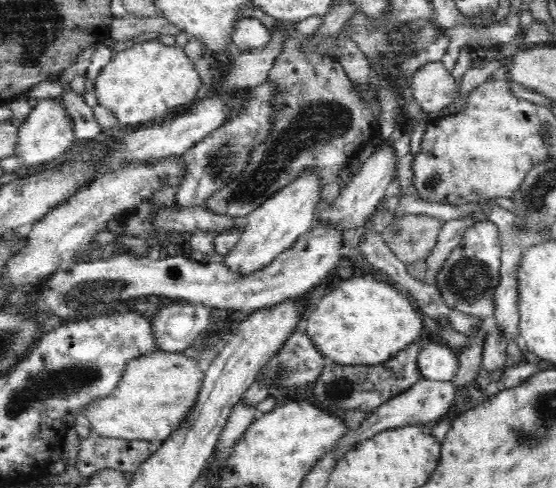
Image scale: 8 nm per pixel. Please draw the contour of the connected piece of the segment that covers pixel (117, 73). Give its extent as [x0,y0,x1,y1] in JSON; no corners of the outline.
[95,37,201,125]

